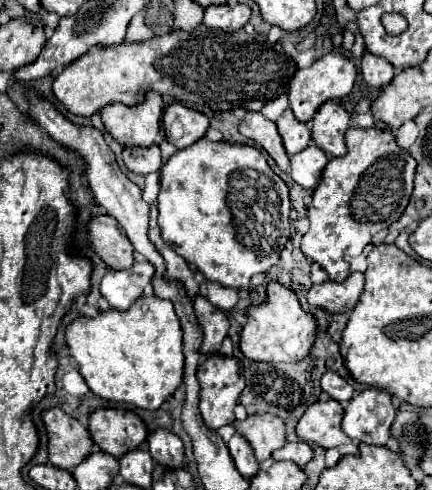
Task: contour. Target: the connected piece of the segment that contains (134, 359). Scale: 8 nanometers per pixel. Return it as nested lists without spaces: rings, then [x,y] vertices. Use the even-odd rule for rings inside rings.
[[[140,296],[124,312],[106,310],[92,318],[76,318],[66,326],[66,344],[90,390],[106,400],[158,410],[182,384],[184,354],[180,320],[174,306],[158,296]]]

